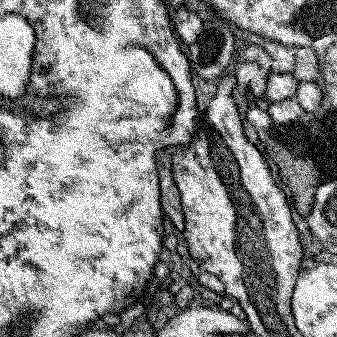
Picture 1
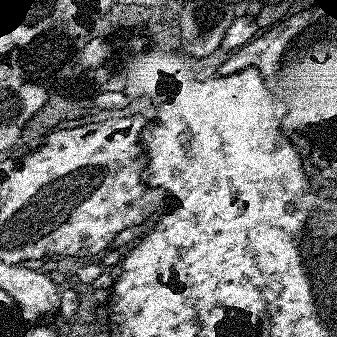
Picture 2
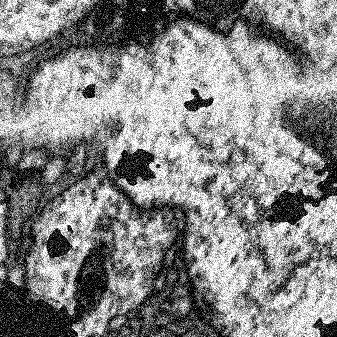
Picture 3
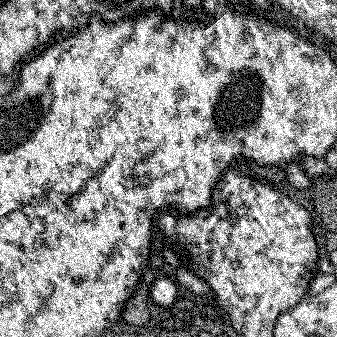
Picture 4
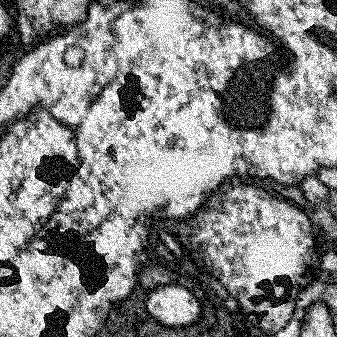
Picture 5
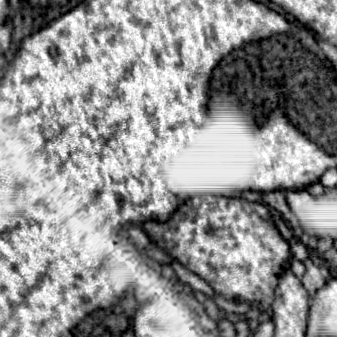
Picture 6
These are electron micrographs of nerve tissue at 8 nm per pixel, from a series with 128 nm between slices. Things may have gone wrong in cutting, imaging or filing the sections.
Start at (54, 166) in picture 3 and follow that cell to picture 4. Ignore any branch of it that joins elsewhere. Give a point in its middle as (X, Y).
(296, 175)

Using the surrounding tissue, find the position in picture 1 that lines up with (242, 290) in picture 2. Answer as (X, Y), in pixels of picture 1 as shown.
(51, 218)

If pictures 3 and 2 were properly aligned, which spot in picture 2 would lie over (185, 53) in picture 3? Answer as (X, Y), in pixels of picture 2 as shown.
(247, 85)

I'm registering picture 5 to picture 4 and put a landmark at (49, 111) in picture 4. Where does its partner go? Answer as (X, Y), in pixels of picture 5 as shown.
(45, 110)

